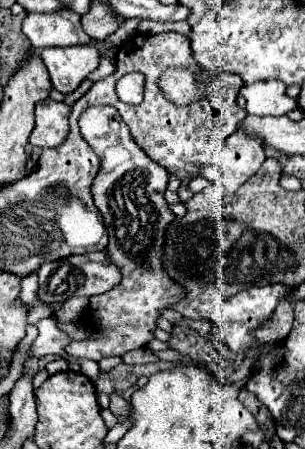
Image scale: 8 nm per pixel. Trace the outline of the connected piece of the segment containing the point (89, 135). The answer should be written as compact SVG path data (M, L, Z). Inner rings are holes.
M99 105L87 108L80 115L78 126L84 140L102 160L92 194L96 208L102 210L110 238L106 254L110 262L118 266L122 280L120 286L90 298L86 312L90 338L70 342L68 356L100 362L106 356L124 356L126 352L142 348L154 340L160 312L180 302L186 292L164 270L166 230L174 220L174 214L164 198L168 186L166 170L150 160L136 142L132 142L128 126L114 107Z

